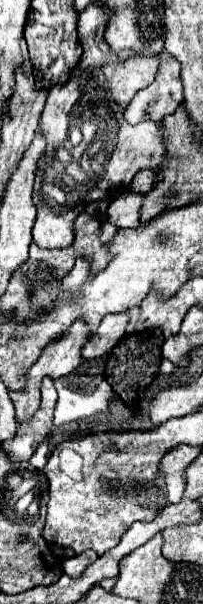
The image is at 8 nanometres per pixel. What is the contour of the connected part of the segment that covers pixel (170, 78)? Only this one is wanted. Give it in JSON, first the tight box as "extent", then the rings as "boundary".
{"extent":[124,51,182,125],"boundary":[[[166,51],[160,55],[158,75],[152,85],[138,91],[136,97],[124,111],[124,118],[131,125],[144,121],[146,117],[156,125],[162,125],[166,115],[172,115],[182,101],[182,79],[180,63]]]}

